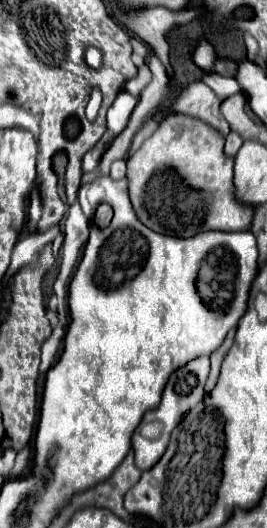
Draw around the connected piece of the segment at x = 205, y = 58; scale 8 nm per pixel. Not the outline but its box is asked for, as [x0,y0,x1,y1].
[194,40,216,72]

